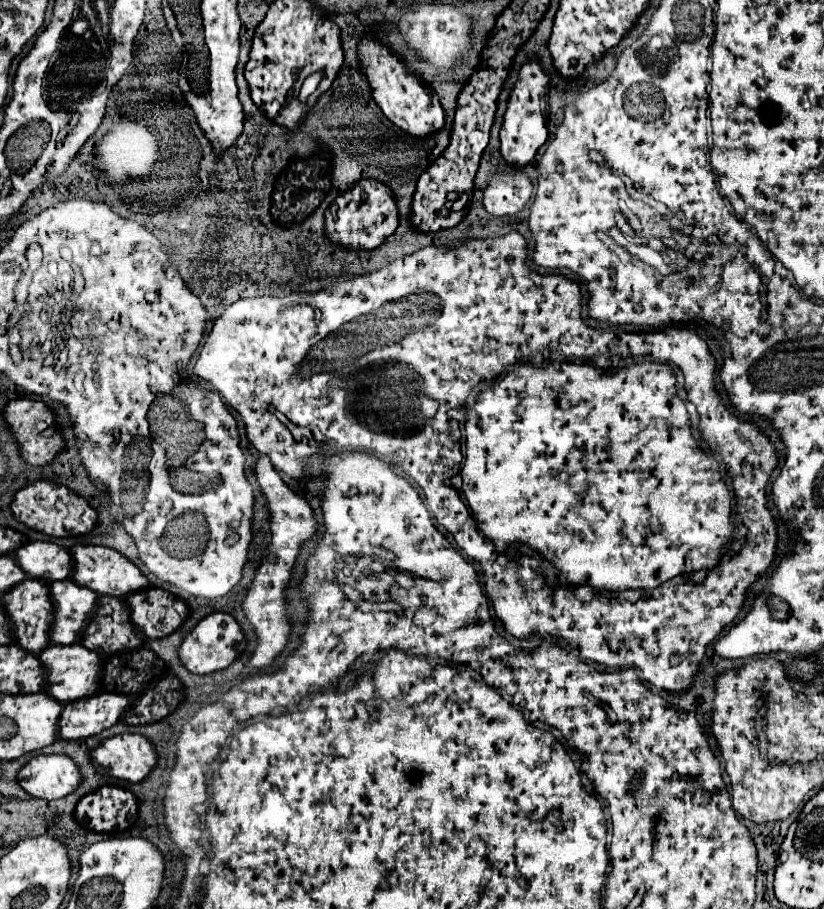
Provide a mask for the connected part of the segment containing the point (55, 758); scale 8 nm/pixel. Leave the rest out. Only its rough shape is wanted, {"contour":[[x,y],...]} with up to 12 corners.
{"contour":[[40,754],[18,772],[34,798],[58,800],[82,784],[64,754]]}

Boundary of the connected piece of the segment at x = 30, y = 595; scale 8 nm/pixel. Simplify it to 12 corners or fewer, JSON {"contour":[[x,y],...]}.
{"contour":[[28,578],[4,594],[14,640],[46,650],[50,582]]}

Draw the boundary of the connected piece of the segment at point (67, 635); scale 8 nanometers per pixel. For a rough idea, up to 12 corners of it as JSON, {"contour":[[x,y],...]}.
{"contour":[[74,580],[50,588],[56,610],[50,638],[76,644],[98,594]]}

